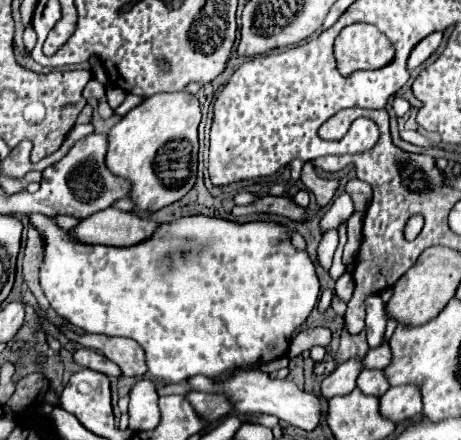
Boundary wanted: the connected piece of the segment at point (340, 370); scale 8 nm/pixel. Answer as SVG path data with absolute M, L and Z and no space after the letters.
M350 358L348 362L340 364L330 376L322 380L322 386L320 386L322 398L330 400L332 396L350 394L356 388L356 378L360 372L362 372L360 358Z

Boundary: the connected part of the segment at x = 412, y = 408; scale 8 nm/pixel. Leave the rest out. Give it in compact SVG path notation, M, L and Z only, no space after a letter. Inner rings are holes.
M394 386L380 398L380 414L394 424L422 414L422 398L414 386Z

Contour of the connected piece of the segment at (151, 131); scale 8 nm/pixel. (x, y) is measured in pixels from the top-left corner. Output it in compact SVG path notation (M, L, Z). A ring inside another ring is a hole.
M182 90L146 98L110 128L106 168L130 182L130 198L138 210L156 212L192 190L198 166L198 124L198 100Z

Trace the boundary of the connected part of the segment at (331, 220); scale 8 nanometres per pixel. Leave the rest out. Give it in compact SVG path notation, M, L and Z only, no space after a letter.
M346 192L340 194L340 196L332 202L332 206L330 206L330 210L324 214L324 218L320 220L322 232L326 232L326 230L330 230L330 228L338 228L340 222L344 222L344 220L348 220L348 218L352 216L352 212L354 212L352 198L350 198Z

